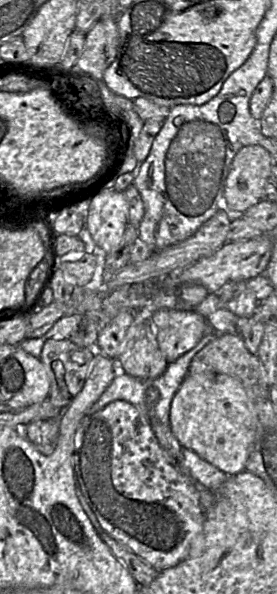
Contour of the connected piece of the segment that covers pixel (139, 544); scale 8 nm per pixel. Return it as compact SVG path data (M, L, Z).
M117 400L107 404L104 408L96 412L86 414L79 421L74 432L72 458L77 486L96 515L101 527L120 545L126 547L159 571L176 566L188 556L191 543L202 531L205 521L205 511L199 500L197 484L184 474L179 466L167 456L149 422L138 408L126 401Z

